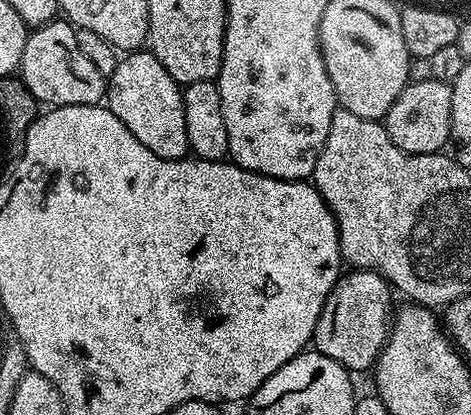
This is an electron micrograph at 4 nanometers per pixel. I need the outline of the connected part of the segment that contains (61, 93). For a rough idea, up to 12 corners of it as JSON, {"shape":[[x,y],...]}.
{"shape":[[57,17],[29,34],[18,75],[37,104],[94,107],[106,76]]}

